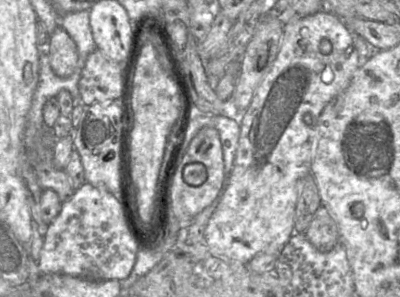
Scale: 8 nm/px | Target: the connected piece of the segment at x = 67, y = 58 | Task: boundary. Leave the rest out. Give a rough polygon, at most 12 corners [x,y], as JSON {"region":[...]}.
{"region":[[58,27],[50,36],[52,71],[72,75],[78,50],[70,35]]}

